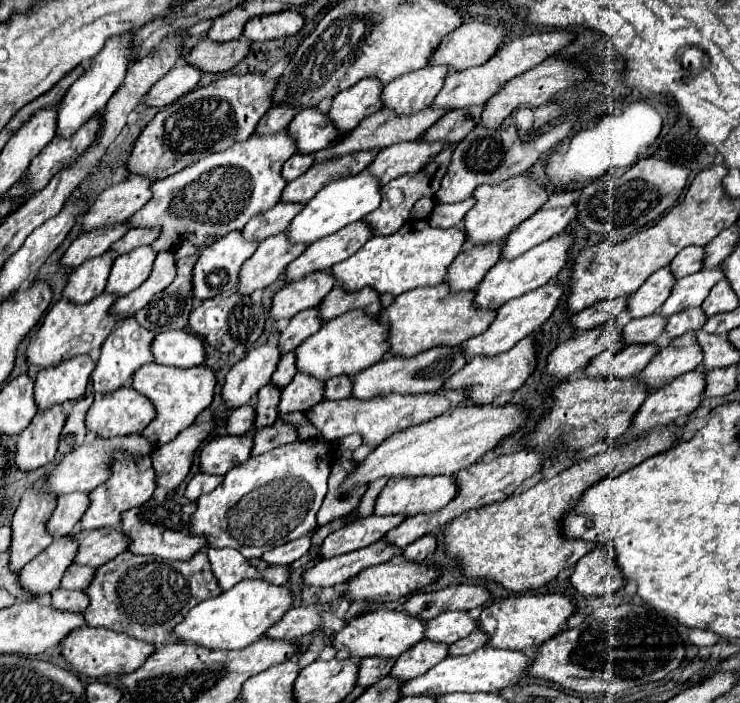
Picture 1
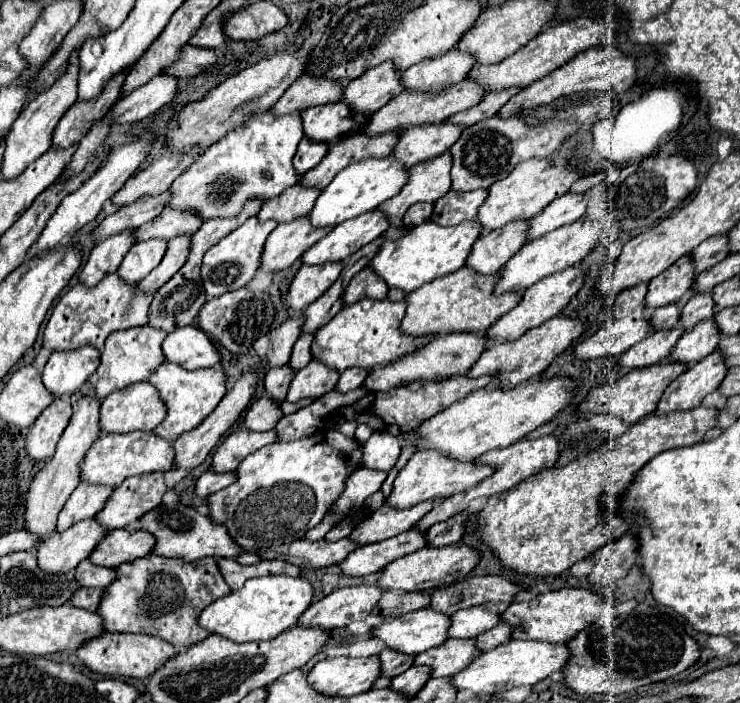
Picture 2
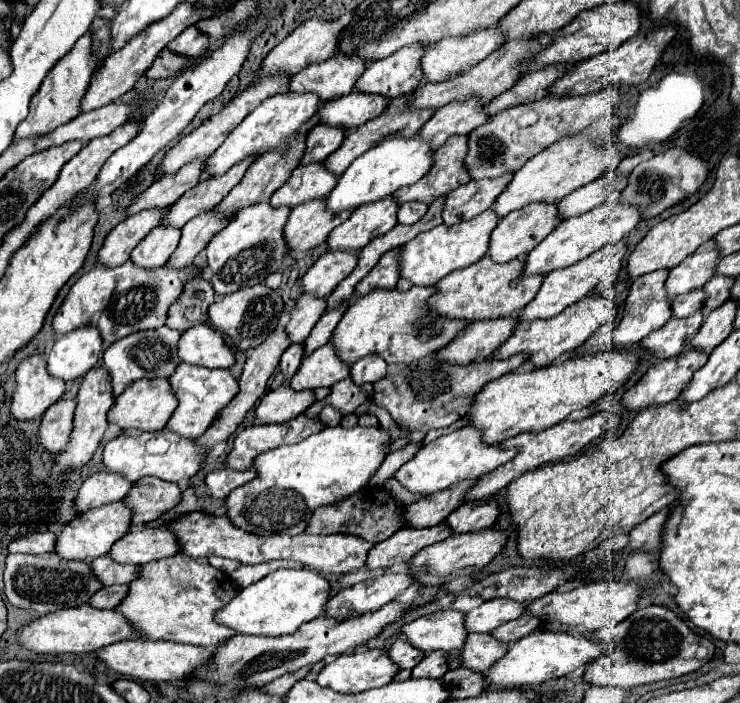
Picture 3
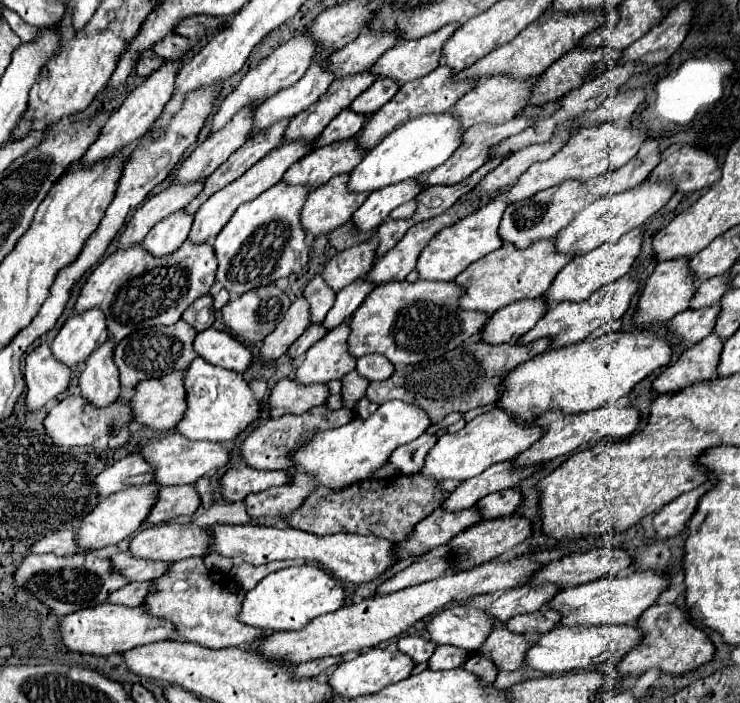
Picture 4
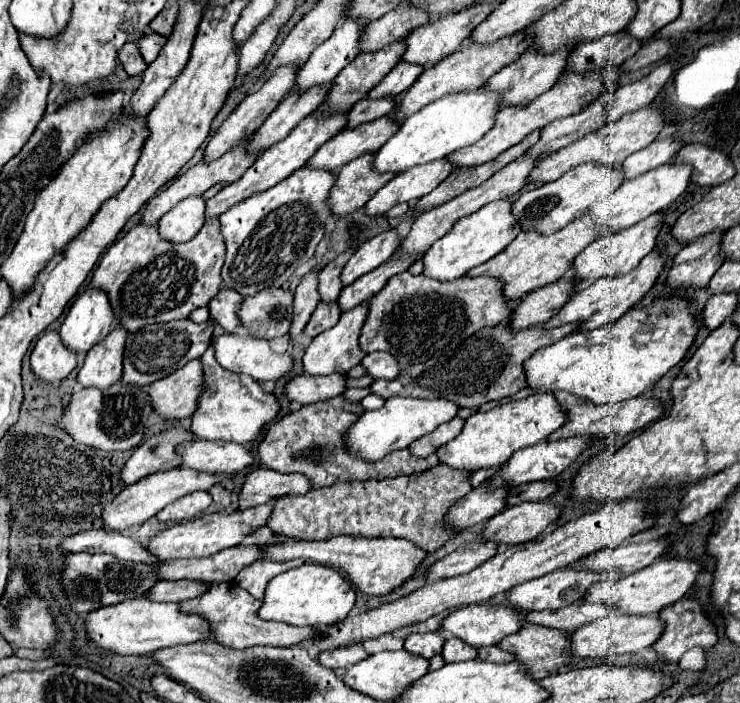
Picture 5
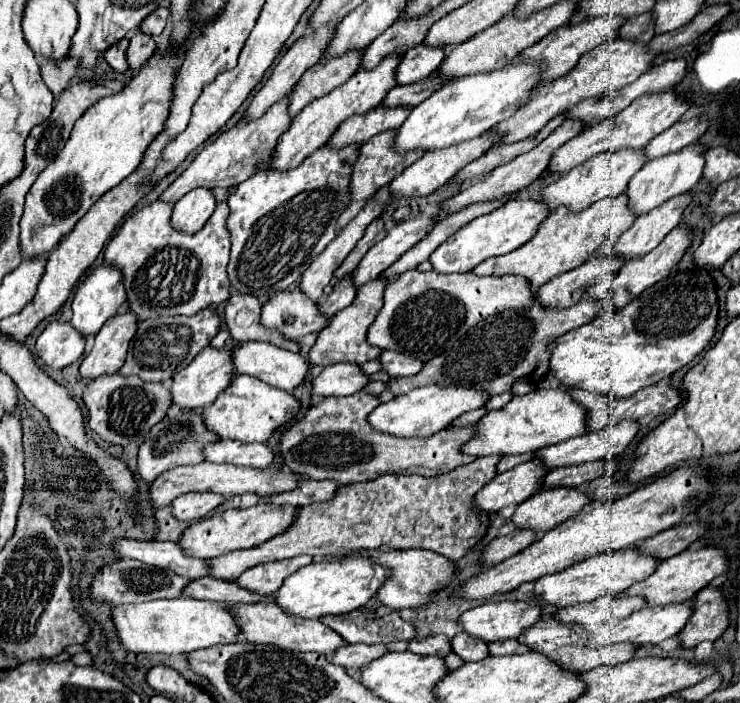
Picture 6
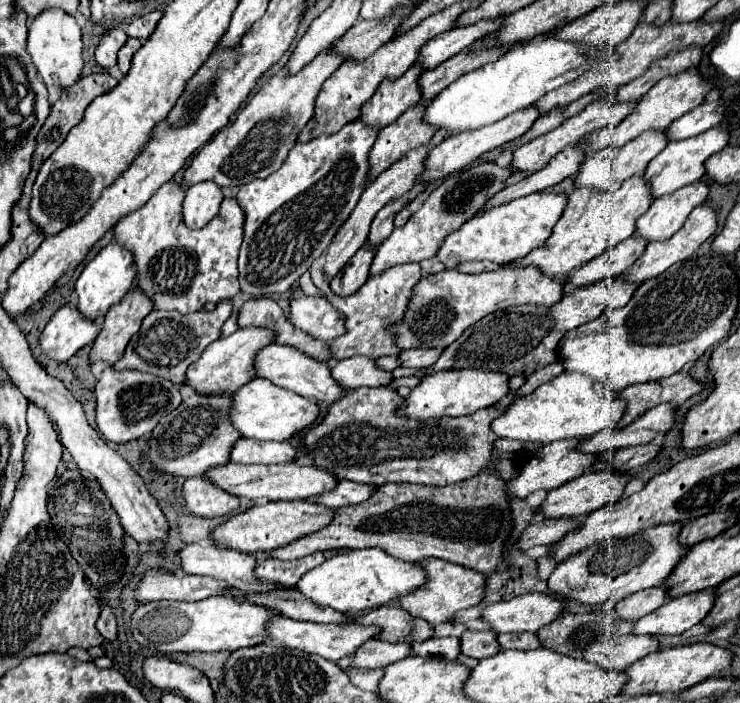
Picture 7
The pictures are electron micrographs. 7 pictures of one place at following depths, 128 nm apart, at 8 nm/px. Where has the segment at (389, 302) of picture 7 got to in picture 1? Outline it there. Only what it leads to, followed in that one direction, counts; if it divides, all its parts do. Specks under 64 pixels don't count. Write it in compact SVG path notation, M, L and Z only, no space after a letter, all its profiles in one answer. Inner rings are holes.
M296 374L294 380L280 394L278 414L306 412L308 408L312 408L312 404L318 404L322 400L322 388L324 382L312 380L304 374Z

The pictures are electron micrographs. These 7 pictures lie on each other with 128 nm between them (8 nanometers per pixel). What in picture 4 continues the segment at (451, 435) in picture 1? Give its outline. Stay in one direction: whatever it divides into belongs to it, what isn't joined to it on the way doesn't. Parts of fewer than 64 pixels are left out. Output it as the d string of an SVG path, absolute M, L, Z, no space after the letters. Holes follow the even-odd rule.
M648 330L610 332L596 340L548 350L508 372L500 384L496 408L508 412L518 422L532 422L550 410L560 410L562 414L594 410L626 396L634 384L644 380L652 370L666 366L670 354L670 344Z

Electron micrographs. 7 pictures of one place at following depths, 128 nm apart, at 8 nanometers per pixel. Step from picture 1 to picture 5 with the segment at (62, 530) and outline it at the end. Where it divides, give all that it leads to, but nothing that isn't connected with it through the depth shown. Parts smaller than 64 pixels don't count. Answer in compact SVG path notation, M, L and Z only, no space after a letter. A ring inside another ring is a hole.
M174 428L144 440L120 470L120 482L128 486L150 474L176 468L174 448L180 444L180 440L194 440L194 436L190 430Z

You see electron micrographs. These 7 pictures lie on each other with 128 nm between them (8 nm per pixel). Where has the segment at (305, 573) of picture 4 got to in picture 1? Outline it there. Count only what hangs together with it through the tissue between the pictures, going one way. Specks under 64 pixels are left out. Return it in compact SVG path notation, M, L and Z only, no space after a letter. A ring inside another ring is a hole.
M244 580L216 598L196 604L172 634L180 642L192 642L208 650L240 650L264 636L264 632L278 622L292 606L292 594L286 586L272 586L260 580Z

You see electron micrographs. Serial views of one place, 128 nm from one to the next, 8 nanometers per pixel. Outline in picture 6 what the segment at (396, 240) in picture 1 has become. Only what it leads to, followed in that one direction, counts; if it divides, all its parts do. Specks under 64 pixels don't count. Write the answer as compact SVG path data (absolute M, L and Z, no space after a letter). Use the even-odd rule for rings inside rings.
M508 200L504 206L496 208L494 212L488 212L484 216L474 218L470 224L462 226L458 232L454 232L444 244L440 244L432 254L432 270L440 274L452 274L452 272L470 272L480 262L508 254L522 244L526 244L536 228L542 224L542 220L548 216L548 208L540 204L538 200Z

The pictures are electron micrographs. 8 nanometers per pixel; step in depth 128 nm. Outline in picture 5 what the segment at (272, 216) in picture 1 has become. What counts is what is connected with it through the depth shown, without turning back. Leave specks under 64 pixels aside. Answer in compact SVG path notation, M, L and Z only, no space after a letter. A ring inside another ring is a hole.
M384 118L374 120L372 124L364 124L362 128L342 130L332 140L328 140L306 162L306 166L336 172L342 168L342 164L348 164L354 158L378 152L382 144L386 144L388 138L394 136L394 132L396 128L388 128L388 124L384 124Z

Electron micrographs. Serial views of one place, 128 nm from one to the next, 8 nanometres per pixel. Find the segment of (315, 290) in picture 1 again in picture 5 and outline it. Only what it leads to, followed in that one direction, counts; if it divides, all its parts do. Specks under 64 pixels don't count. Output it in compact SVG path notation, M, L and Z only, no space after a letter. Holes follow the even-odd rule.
M388 230L388 232L382 232L382 234L366 240L360 248L356 248L356 252L346 262L346 266L340 274L342 284L348 286L356 278L378 268L382 262L392 258L398 244L400 244L400 236L396 234L396 230Z

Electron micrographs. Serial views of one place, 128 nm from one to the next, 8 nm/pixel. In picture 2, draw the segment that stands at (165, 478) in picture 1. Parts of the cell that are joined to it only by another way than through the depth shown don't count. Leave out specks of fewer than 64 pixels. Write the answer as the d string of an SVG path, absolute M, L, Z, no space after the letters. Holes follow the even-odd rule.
M246 372L246 374L234 384L234 388L220 400L220 404L214 408L214 412L210 412L210 414L204 418L204 422L202 422L200 426L196 426L194 430L188 430L188 432L180 434L180 436L172 442L172 448L174 448L174 470L176 470L176 468L192 470L192 468L196 468L198 464L204 462L204 458L210 454L210 450L220 442L222 434L228 432L228 428L240 418L240 414L242 414L242 412L246 410L246 406L250 404L254 384L256 384L256 374L254 374L254 372Z

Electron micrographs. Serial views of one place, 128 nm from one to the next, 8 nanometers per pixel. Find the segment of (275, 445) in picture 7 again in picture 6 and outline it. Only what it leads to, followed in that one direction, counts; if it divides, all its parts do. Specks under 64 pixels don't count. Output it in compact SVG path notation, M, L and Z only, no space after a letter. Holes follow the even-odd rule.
M216 440L204 446L206 462L224 462L246 468L268 468L274 460L274 454L266 444L244 444L236 440Z

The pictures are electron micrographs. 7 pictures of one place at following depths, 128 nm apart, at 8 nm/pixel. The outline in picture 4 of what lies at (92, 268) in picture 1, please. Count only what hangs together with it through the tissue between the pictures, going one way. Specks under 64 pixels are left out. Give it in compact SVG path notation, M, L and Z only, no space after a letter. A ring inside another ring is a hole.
M196 182L196 184L188 184L188 186L172 184L172 186L164 188L160 194L148 198L144 202L144 206L140 206L132 214L128 226L124 228L124 232L118 238L118 248L126 250L126 248L132 248L134 244L140 244L142 238L150 232L150 228L154 224L158 224L160 220L168 218L170 214L182 210L192 198L196 198L202 184L204 182Z

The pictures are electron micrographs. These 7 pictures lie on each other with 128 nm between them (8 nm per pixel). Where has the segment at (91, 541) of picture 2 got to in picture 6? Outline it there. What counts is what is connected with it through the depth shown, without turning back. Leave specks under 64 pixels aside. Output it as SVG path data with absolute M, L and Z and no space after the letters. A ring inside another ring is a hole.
M200 462L194 466L176 466L164 474L160 474L152 484L150 484L150 506L154 510L168 506L174 498L188 494L188 492L214 492L214 494L222 494L222 496L234 496L234 494L244 494L244 492L252 492L252 494L276 494L282 490L292 490L296 486L296 476L288 470L284 472L276 472L274 468L264 468L264 470L256 470L256 468L240 468L240 466L230 466L230 464L212 464L212 462Z

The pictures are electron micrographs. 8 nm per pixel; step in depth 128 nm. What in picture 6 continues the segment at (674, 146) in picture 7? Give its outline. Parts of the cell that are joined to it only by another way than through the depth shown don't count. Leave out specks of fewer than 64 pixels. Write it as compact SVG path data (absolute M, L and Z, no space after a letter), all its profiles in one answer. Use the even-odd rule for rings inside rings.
M694 144L694 146L686 146L682 148L682 152L676 152L676 154L668 154L668 156L662 156L660 160L650 160L646 162L634 176L632 180L628 182L626 186L626 196L628 196L628 208L634 216L642 216L646 212L650 212L652 208L664 204L666 200L670 200L672 196L680 196L684 192L688 192L702 176L702 170L704 170L704 158L702 158L702 152L706 148L700 146L700 144Z

